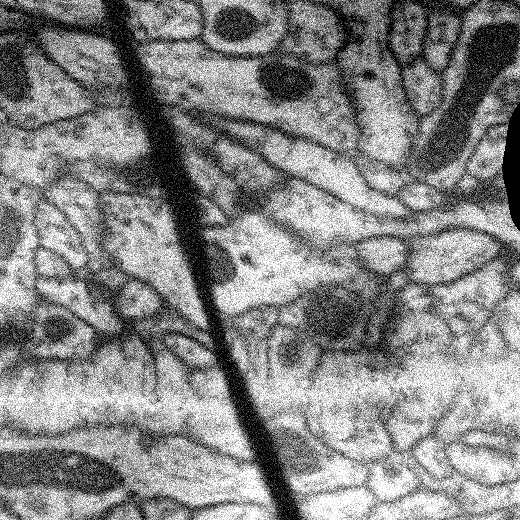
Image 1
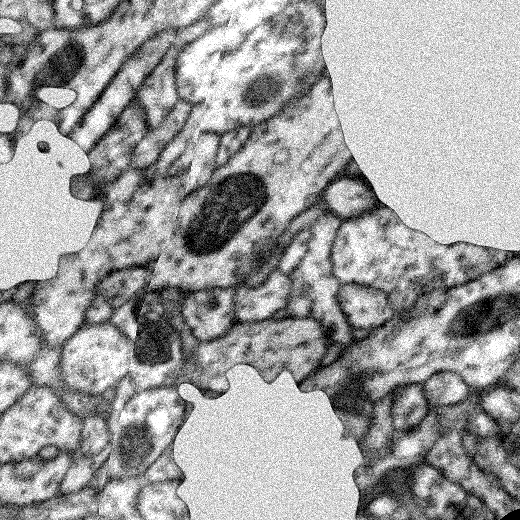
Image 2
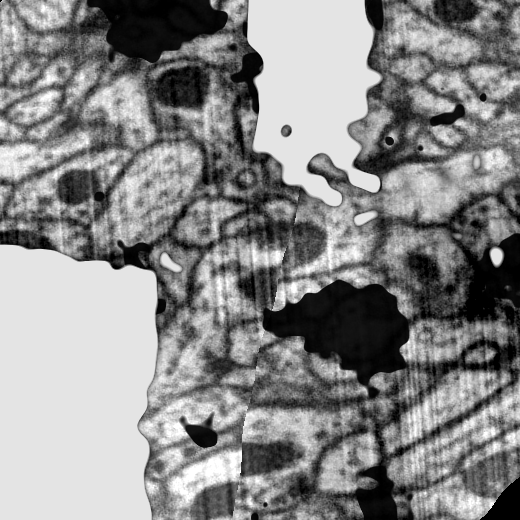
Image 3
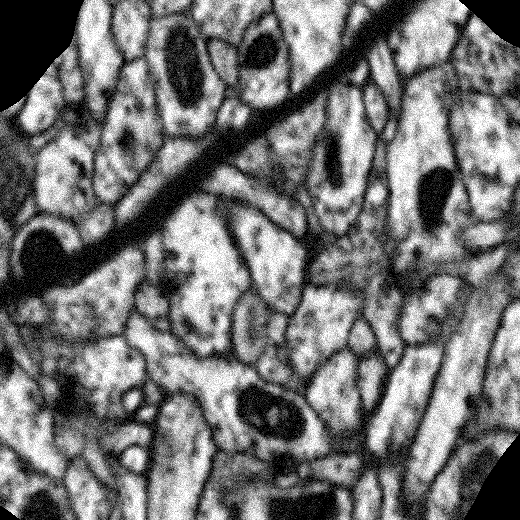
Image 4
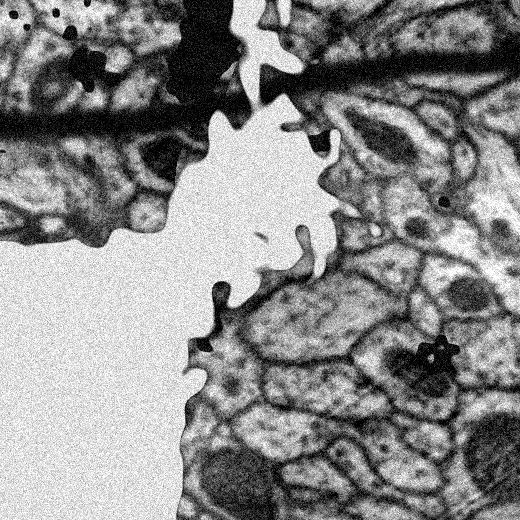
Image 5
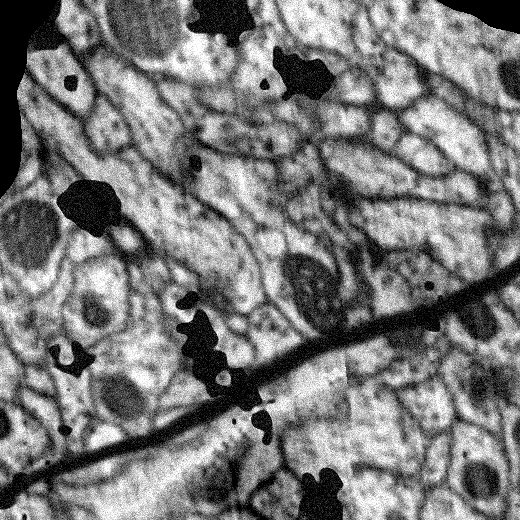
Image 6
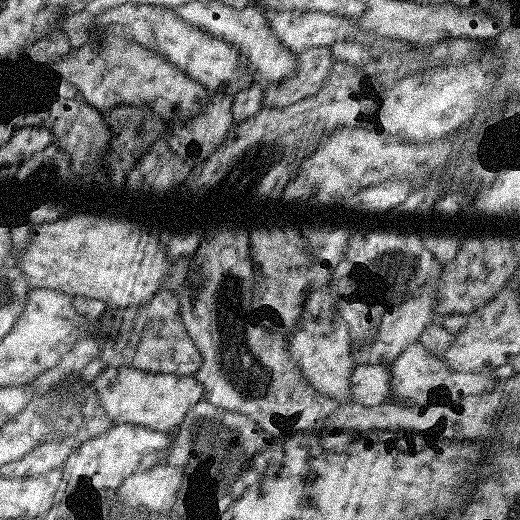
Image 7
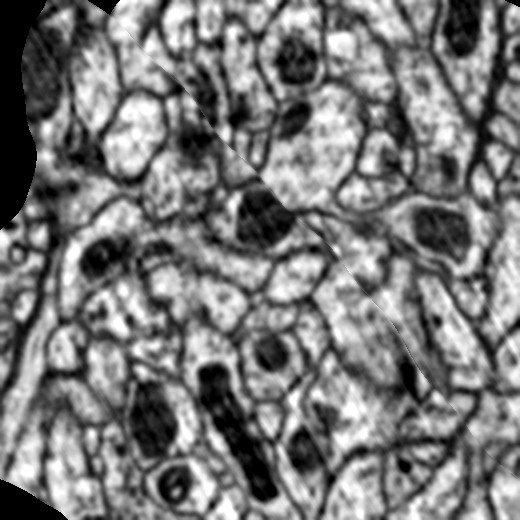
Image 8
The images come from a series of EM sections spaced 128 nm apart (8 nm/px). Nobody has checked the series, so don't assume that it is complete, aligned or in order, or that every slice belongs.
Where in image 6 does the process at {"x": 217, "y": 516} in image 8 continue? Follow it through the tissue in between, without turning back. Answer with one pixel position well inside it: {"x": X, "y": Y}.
{"x": 87, "y": 244}

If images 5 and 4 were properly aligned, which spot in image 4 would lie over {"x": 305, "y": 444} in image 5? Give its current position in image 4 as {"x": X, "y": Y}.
{"x": 70, "y": 120}

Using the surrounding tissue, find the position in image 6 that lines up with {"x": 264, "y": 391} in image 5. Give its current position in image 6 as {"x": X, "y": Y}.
{"x": 253, "y": 494}

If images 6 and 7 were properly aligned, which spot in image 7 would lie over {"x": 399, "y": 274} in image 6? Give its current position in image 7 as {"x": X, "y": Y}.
{"x": 160, "y": 150}

